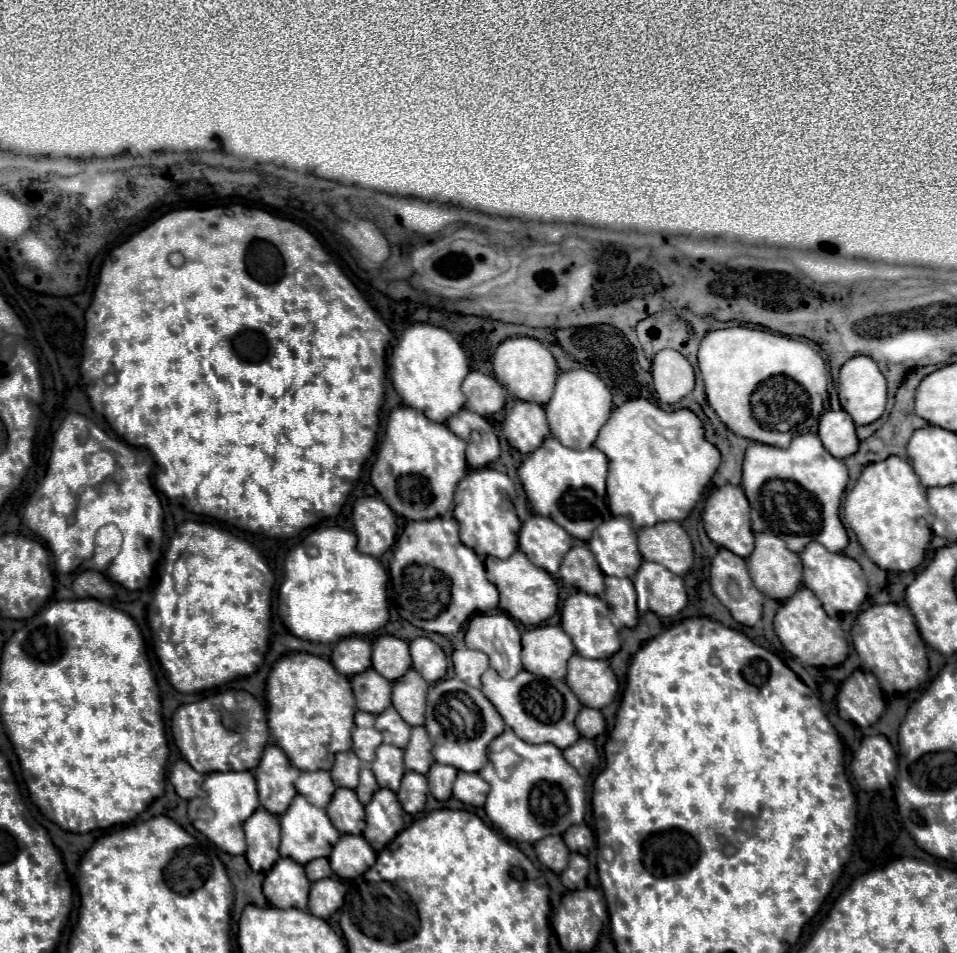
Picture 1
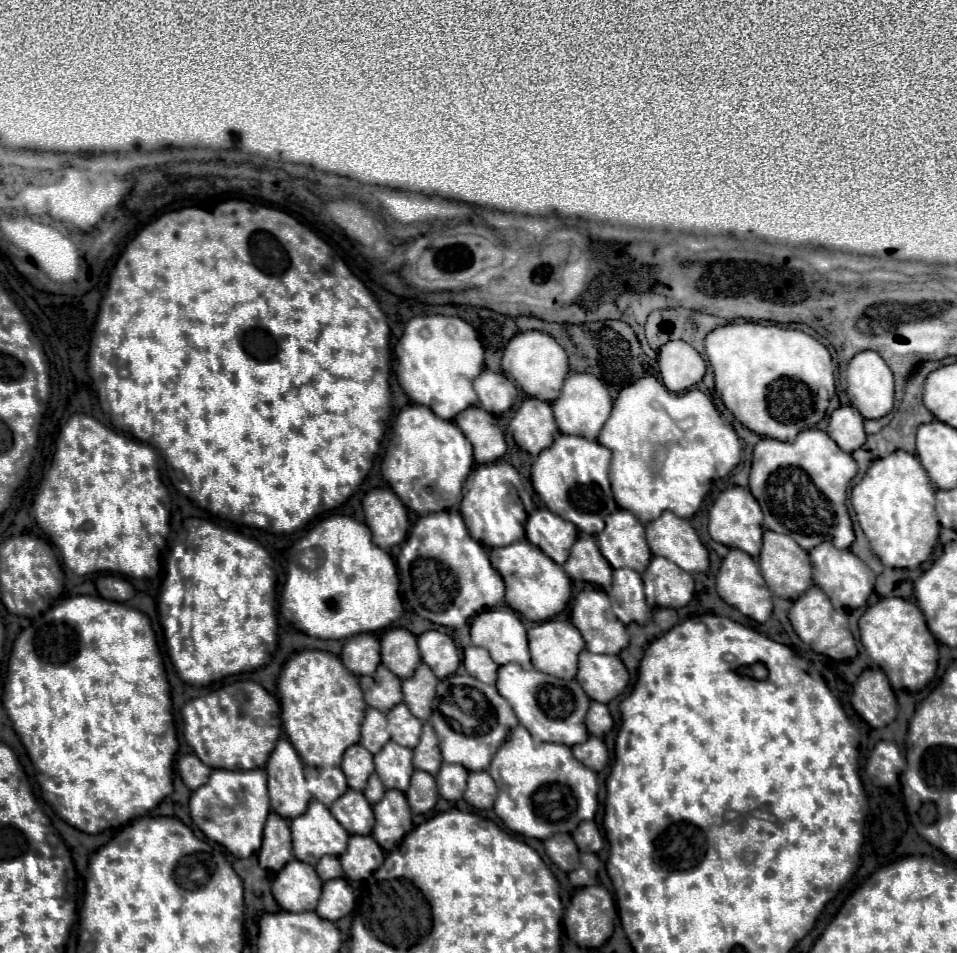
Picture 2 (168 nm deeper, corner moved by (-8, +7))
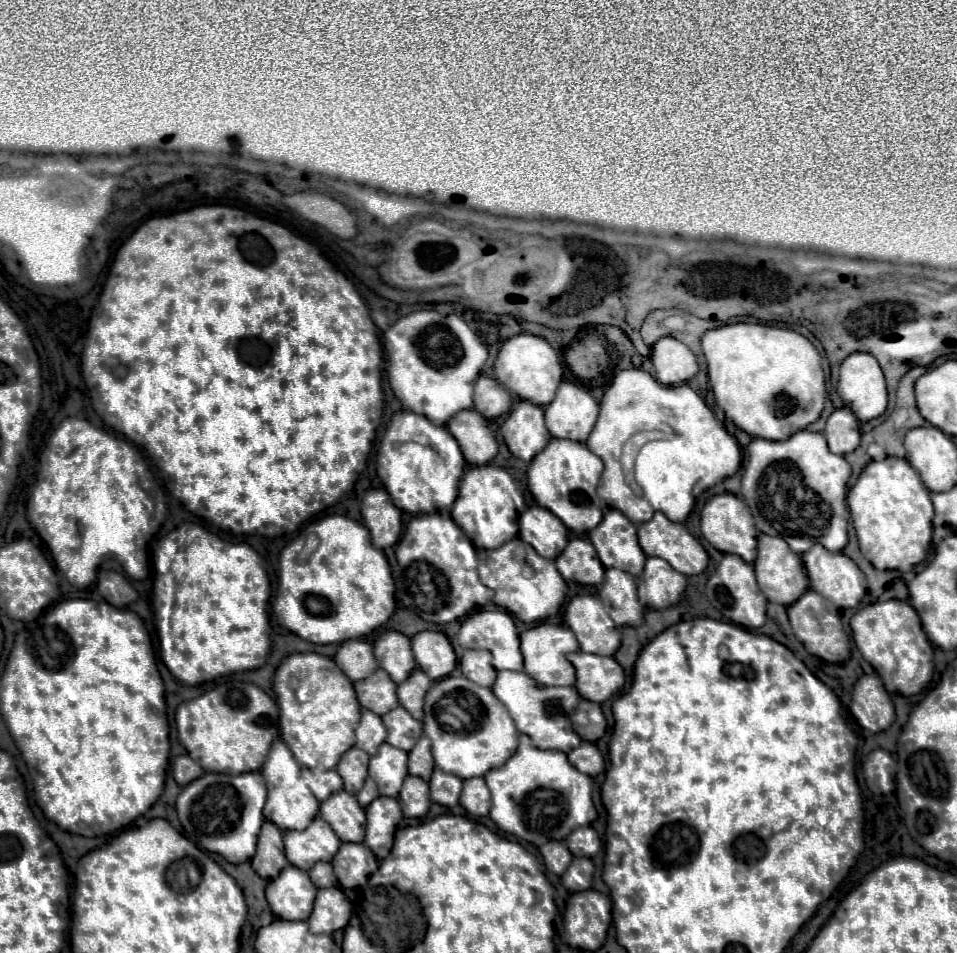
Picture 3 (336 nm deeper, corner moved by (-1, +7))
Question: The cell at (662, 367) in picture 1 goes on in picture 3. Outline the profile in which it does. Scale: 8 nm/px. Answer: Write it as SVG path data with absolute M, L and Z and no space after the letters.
M665 336L653 344L651 362L655 366L657 380L665 386L683 384L697 374L695 354L673 336Z

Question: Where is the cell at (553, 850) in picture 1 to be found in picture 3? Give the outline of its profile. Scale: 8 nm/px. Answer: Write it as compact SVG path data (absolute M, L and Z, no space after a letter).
M549 840L547 844L543 844L543 846L539 848L539 852L541 852L543 860L545 860L547 870L553 872L553 874L559 874L559 876L567 870L567 866L569 866L571 860L573 860L573 856L571 856L571 852L567 850L565 842L559 842L559 840Z

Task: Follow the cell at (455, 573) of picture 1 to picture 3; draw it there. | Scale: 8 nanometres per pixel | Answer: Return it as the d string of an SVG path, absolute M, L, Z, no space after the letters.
M441 514L415 516L395 548L397 562L407 578L409 594L417 606L417 614L435 624L447 624L483 608L491 602L493 590L483 586L477 574L477 554L471 540L451 520Z

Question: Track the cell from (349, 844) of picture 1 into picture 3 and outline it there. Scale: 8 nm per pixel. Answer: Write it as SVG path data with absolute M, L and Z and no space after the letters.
M345 842L333 858L333 870L343 888L357 888L377 870L377 858L365 844Z

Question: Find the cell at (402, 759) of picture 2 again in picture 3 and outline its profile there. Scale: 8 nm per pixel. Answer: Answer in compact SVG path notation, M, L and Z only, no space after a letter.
M383 742L379 746L379 752L375 756L371 756L371 760L369 760L369 776L375 780L381 796L393 796L395 798L401 790L405 776L407 776L407 752L393 748L387 742Z

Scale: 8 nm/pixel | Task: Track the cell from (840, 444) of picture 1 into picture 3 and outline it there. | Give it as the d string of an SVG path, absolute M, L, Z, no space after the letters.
M839 408L827 418L825 438L833 454L849 454L859 446L859 420L849 408Z

